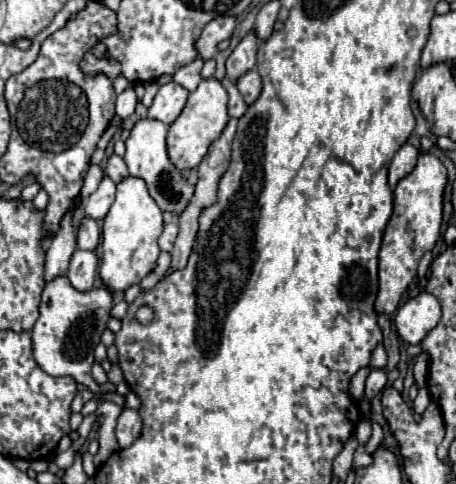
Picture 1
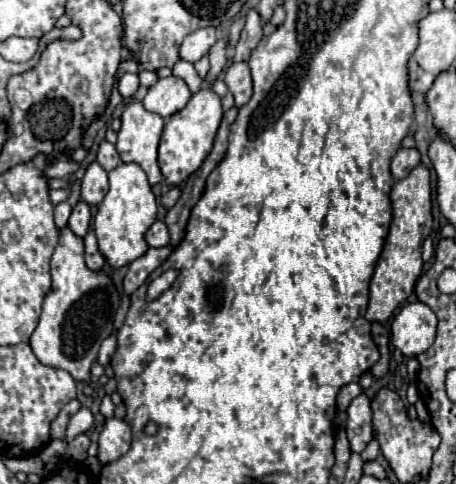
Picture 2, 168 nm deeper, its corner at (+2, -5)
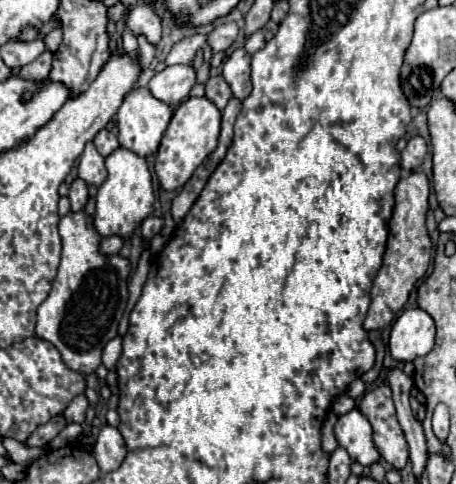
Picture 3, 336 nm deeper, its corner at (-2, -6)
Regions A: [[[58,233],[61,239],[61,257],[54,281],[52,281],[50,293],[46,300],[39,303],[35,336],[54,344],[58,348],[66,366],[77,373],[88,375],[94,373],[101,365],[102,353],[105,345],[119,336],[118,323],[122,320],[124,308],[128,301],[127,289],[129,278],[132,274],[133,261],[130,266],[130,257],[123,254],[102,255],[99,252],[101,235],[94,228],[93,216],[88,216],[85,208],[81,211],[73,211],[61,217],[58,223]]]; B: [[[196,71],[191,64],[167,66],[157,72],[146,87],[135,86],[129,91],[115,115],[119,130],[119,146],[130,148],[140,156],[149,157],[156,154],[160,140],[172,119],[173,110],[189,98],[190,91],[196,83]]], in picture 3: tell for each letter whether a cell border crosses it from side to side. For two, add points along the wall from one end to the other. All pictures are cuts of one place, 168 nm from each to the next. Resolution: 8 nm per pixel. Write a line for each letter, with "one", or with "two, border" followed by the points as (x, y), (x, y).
A: one
B: two, border (147, 85), (147, 88), (158, 99), (174, 108)

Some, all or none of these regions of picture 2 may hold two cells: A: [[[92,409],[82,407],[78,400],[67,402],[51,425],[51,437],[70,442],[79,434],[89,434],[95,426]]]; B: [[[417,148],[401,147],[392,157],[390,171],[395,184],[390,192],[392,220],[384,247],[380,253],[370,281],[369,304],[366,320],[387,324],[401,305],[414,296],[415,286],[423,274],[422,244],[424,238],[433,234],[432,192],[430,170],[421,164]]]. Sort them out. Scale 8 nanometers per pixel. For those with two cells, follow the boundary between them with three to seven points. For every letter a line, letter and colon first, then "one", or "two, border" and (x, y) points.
A: two, border (81, 407), (69, 418), (65, 430), (65, 440)
B: two, border (420, 164), (418, 163), (404, 177), (395, 181)

